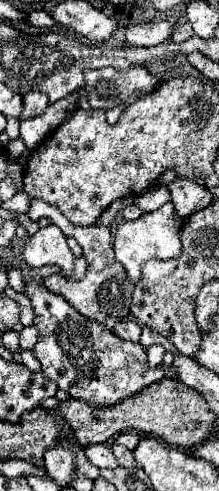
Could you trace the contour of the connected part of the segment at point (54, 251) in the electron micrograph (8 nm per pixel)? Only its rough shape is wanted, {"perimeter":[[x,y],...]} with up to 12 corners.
{"perimeter":[[55,224],[27,238],[23,260],[71,274],[75,256]]}

